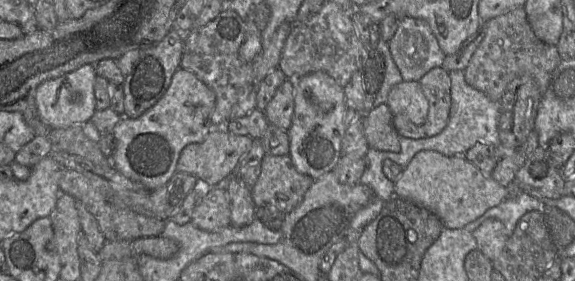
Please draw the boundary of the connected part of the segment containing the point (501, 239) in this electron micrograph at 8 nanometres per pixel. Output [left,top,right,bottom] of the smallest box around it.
[473,218,509,261]

